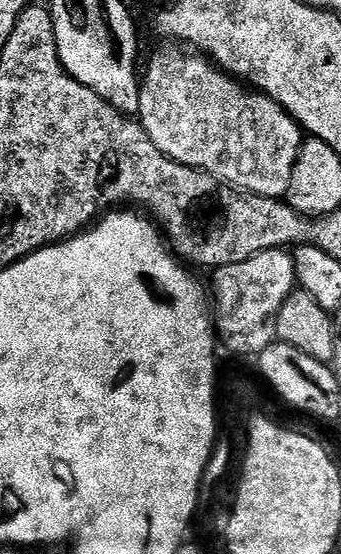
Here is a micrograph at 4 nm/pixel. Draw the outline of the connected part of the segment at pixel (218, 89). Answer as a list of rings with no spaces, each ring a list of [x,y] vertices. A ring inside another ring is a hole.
[[[177,46],[165,47],[169,48],[155,53],[149,60],[149,69],[146,72],[144,69],[141,97],[137,103],[139,122],[145,127],[151,142],[155,142],[167,158],[211,174],[224,184],[260,196],[284,197],[291,186],[291,170],[295,168],[303,143],[303,129],[297,119],[270,96],[264,96],[229,73],[222,72],[204,55]]]

